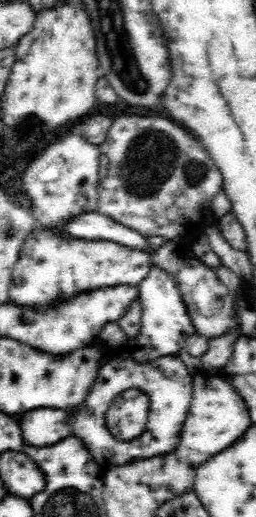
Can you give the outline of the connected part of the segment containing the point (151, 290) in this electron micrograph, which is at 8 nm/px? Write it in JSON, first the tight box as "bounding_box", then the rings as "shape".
{"bounding_box":[120,267,196,364],"shape":[[[151,267],[146,279],[139,283],[137,289],[142,310],[141,328],[136,337],[127,337],[125,344],[122,345],[122,358],[120,359],[132,358],[139,364],[154,361],[159,357],[179,355],[188,337],[196,334],[196,328],[191,322],[175,280],[167,271]]]}

